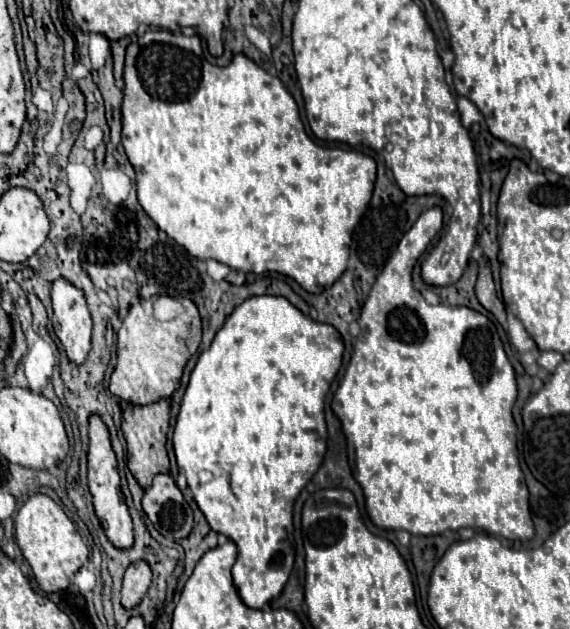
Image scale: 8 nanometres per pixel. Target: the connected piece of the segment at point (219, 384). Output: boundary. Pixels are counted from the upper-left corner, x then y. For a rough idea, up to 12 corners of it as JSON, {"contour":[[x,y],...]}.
{"contour":[[254,295],[200,353],[178,467],[262,609],[294,567],[342,335]]}

